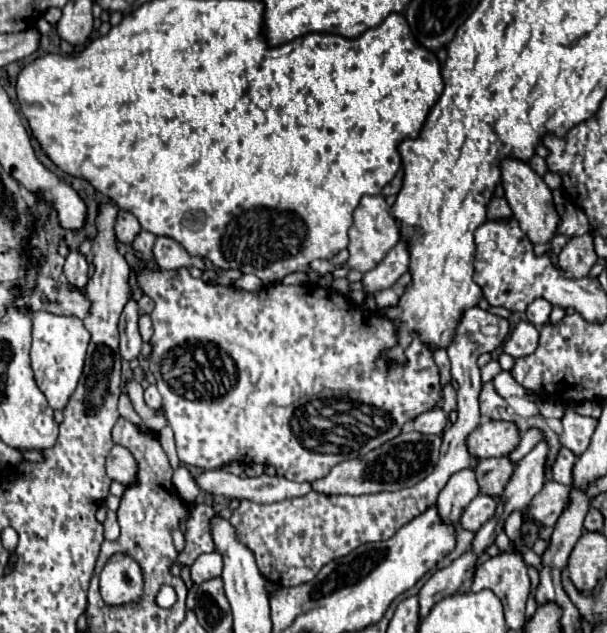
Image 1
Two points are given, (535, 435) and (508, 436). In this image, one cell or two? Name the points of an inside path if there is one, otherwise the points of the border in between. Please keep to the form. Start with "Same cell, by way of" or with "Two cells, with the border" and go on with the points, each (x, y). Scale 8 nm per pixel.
Two cells, with the border (509, 456), (509, 454), (512, 453), (512, 451), (514, 451), (514, 449), (516, 449), (516, 447), (519, 445), (521, 439), (521, 432)

